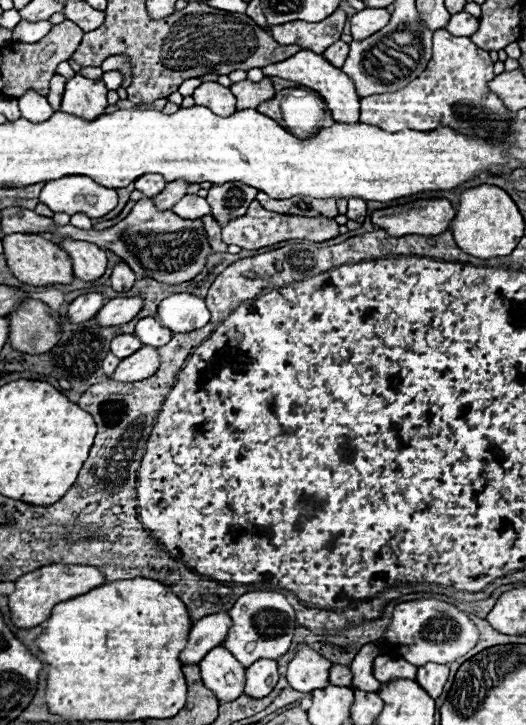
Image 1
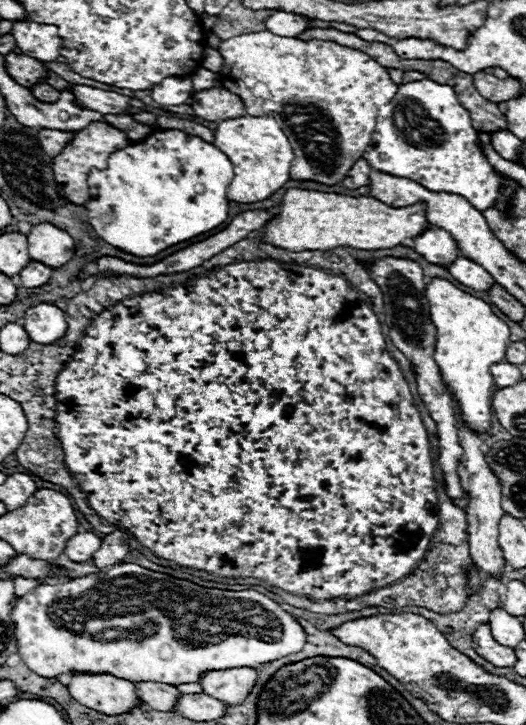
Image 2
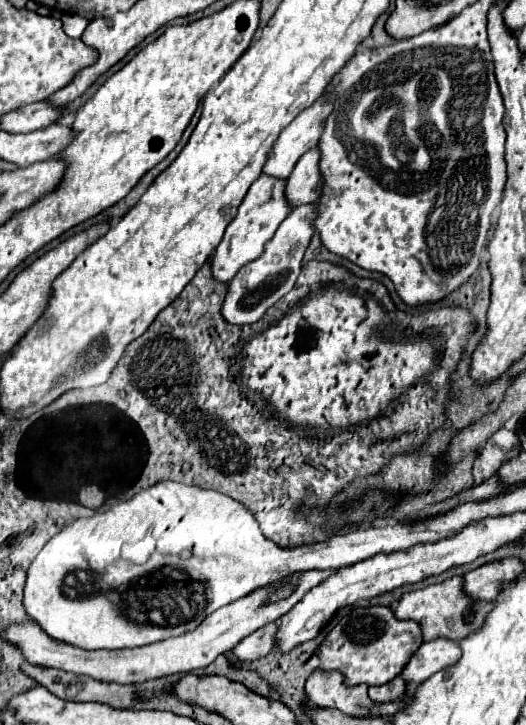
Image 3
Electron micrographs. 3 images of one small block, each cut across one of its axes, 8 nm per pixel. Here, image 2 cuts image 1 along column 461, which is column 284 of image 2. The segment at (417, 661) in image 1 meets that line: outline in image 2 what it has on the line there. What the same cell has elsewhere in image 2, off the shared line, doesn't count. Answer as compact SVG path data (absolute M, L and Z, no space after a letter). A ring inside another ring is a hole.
M126 562L68 582L40 584L34 594L26 594L16 600L12 620L16 624L16 640L24 664L44 678L92 672L112 674L130 682L164 682L178 686L198 682L200 674L208 670L252 668L274 662L300 652L306 644L306 632L300 622L282 610L280 604L256 590L232 592L204 588L194 582ZM106 630L118 630L120 636L112 640L100 638Z

